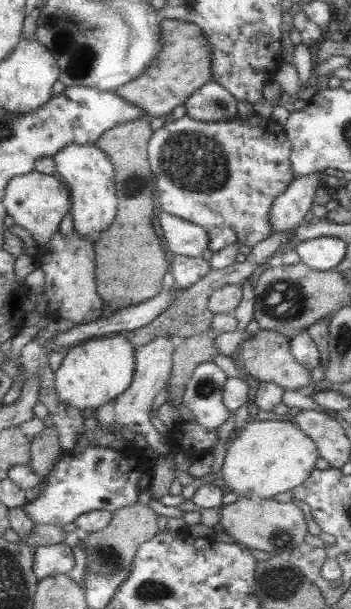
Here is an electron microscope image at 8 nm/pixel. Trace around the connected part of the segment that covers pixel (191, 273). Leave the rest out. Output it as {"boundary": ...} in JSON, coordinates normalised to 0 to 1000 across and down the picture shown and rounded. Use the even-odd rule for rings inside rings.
{"boundary":[[[527,417],[496,419],[487,447],[501,471],[530,476],[590,455],[604,443],[604,430],[575,422],[541,422]]]}

